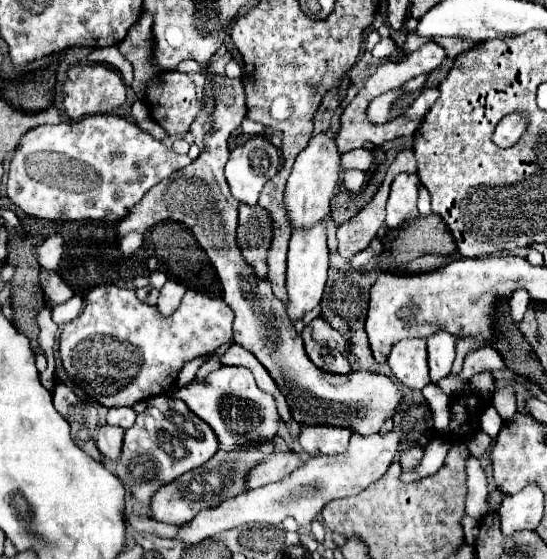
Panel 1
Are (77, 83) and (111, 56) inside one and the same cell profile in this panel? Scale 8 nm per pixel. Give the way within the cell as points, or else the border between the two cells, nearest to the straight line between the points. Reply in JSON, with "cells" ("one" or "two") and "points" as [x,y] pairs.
{"cells":"two","points":[[89,62],[105,64],[106,66],[111,66],[112,68],[115,68],[122,75],[122,82],[125,82],[126,86]]}

